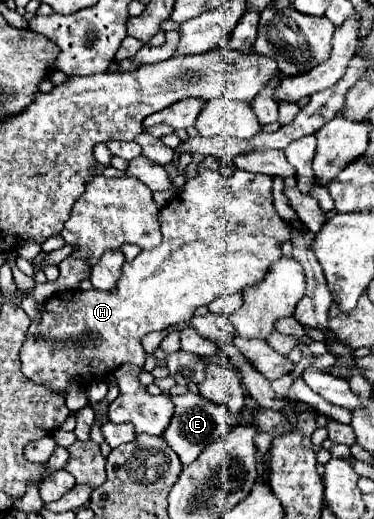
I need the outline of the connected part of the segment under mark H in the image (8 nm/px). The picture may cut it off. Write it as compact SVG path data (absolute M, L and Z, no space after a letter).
M199 166L199 176L189 180L185 184L185 192L179 194L179 200L173 200L169 202L165 208L161 208L159 212L159 226L161 226L161 234L163 234L163 240L157 248L151 248L151 250L141 250L131 262L125 262L123 264L123 270L121 270L121 276L119 276L119 282L115 284L115 290L113 292L101 292L101 290L65 290L57 296L51 296L47 298L43 304L37 306L39 310L39 322L33 322L27 330L27 338L21 346L21 372L25 374L25 378L29 378L31 382L35 384L43 384L47 386L49 390L53 392L63 392L67 394L71 382L75 384L81 384L81 386L89 386L101 378L107 378L113 370L117 370L119 366L131 362L139 368L143 368L145 364L145 352L143 352L143 346L141 346L141 338L145 334L149 334L151 330L165 330L169 326L177 326L177 324L183 324L183 322L189 322L193 318L193 312L195 308L199 306L207 306L211 304L215 298L223 296L223 294L235 294L235 292L241 292L245 288L245 284L255 284L255 282L261 282L263 276L267 274L269 266L273 262L279 260L281 256L281 248L279 244L283 240L289 240L289 228L287 228L287 222L283 218L279 218L279 214L275 212L273 208L273 196L271 196L271 180L267 176L259 176L259 174L251 174L251 172L243 172L243 170L235 170L233 176L225 178L221 176L219 172L213 172L213 170L205 170Z

